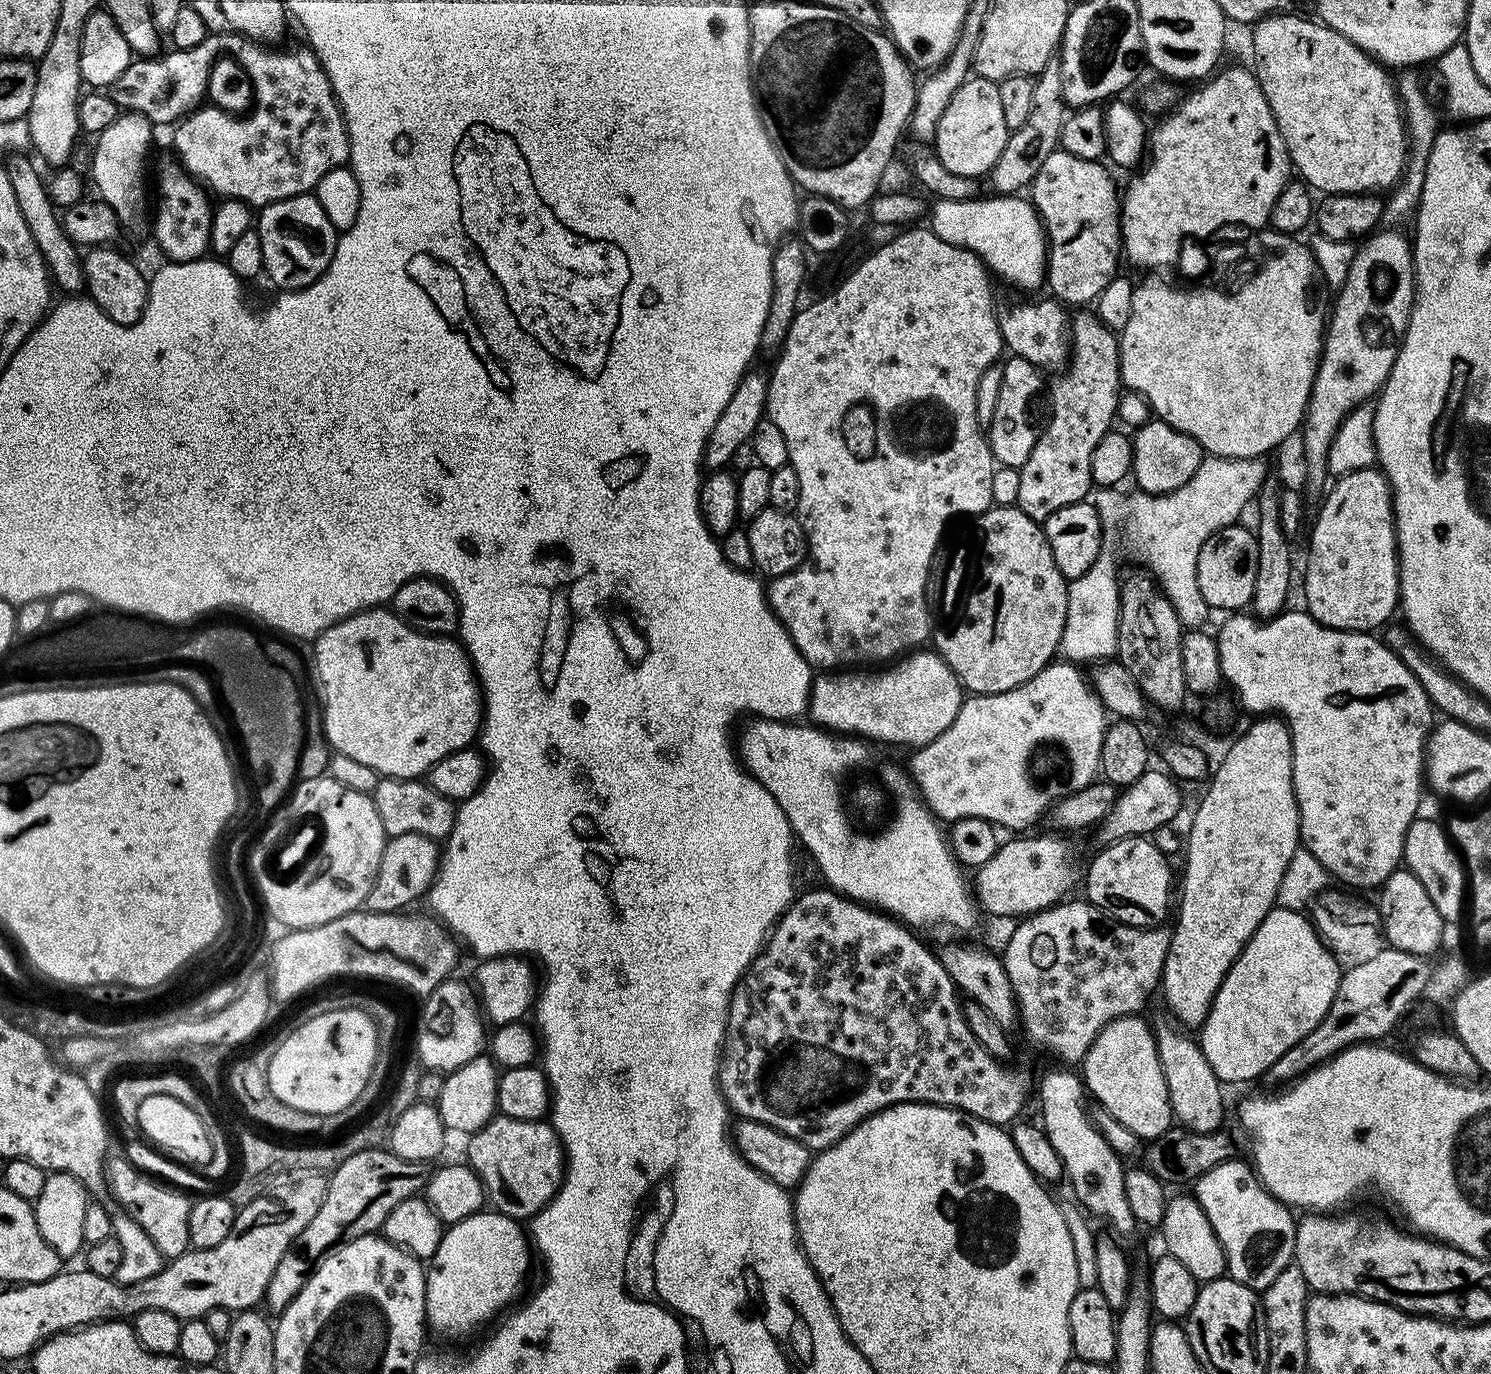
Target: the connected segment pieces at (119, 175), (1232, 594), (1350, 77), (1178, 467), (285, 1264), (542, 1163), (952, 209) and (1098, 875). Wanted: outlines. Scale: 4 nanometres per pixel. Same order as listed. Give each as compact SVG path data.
M137 112L121 113L115 121L97 135L96 146L92 154L92 180L98 190L97 195L111 206L125 229L130 228L136 232L146 232L148 228L144 186L141 180L144 176L144 160L152 142L152 132L154 132L154 126L144 115Z
M1237 522L1218 530L1202 546L1198 554L1198 590L1202 590L1202 598L1206 598L1209 609L1228 608L1224 610L1244 610L1251 605L1254 594L1254 578L1258 575L1258 542L1255 531L1251 527L1243 528Z
M1273 13L1270 15L1267 15L1260 19L1258 22L1256 22L1253 25L1252 32L1252 56L1254 58L1254 65L1252 65L1252 70L1256 74L1256 81L1259 82L1260 87L1262 87L1262 92L1266 96L1266 100L1268 102L1268 105L1270 106L1271 112L1275 116L1275 124L1278 126L1279 133L1282 134L1283 141L1286 142L1286 148L1287 148L1287 154L1288 159L1291 161L1293 167L1295 168L1295 171L1299 174L1299 177L1306 182L1306 184L1311 188L1314 189L1319 193L1325 194L1325 195L1340 195L1342 193L1356 193L1356 192L1383 192L1382 190L1386 189L1390 190L1393 189L1401 180L1403 177L1403 173L1405 171L1406 165L1407 165L1407 154L1408 154L1408 139L1407 139L1407 129L1406 125L1404 123L1403 118L1403 109L1402 105L1399 99L1399 93L1395 84L1394 80L1391 80L1389 74L1391 73L1377 60L1371 58L1367 53L1362 51L1360 47L1356 47L1353 42L1348 40L1348 38L1344 37L1344 35L1338 33L1338 31L1325 26L1322 22L1312 19L1311 17L1302 15L1301 13Z
M1159 418L1148 419L1144 425L1135 429L1132 436L1131 475L1134 480L1136 476L1135 487L1141 492L1149 492L1152 496L1178 490L1178 486L1186 486L1186 482L1194 478L1194 470L1198 470L1205 455L1204 447L1194 438L1190 438L1190 434Z
M383 1147L367 1148L342 1162L327 1177L328 1189L320 1199L318 1214L310 1221L310 1226L298 1234L298 1238L282 1254L282 1262L274 1266L270 1282L266 1286L262 1304L269 1313L279 1314L294 1302L294 1298L308 1281L313 1268L324 1257L329 1256L338 1246L354 1242L354 1238L371 1236L383 1229L386 1218L398 1202L423 1193L428 1186L430 1168L419 1160L403 1160Z
M495 1115L486 1126L471 1133L466 1163L482 1182L487 1203L517 1222L531 1221L560 1193L566 1157L564 1143L551 1123Z
M992 194L989 200L937 199L936 205L930 208L930 227L942 242L966 248L980 257L993 277L1001 276L1006 283L1021 288L1024 291L1021 293L1032 294L1035 288L1043 289L1046 284L1048 241L1044 221L1035 204L1022 197L1020 194Z
M1127 836L1099 849L1088 868L1088 903L1100 908L1117 924L1155 928L1165 923L1168 907L1174 904L1172 868L1148 836Z

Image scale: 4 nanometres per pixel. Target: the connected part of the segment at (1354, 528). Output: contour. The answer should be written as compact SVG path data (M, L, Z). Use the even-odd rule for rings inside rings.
M1376 466L1354 470L1350 474L1339 477L1335 483L1332 489L1331 487L1327 489L1328 497L1320 504L1320 513L1317 514L1316 521L1312 524L1312 537L1308 540L1308 569L1304 572L1304 600L1308 603L1305 604L1306 611L1327 628L1347 632L1375 633L1380 630L1376 628L1382 627L1383 629L1389 623L1387 620L1392 615L1397 615L1400 602L1400 553L1396 546L1396 513L1392 511L1392 487L1388 485L1388 479L1385 478L1384 473Z

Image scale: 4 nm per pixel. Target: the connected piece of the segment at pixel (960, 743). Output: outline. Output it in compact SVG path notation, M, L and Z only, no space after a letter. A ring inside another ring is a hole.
M1053 662L1047 664L1038 674L1034 674L1034 678L1030 678L1014 690L1006 690L1002 694L990 694L989 696L969 695L964 701L964 705L958 710L954 722L950 722L950 726L946 726L946 730L942 730L942 734L938 734L938 738L934 738L930 743L915 749L911 753L912 761L906 764L907 771L920 793L923 803L927 804L937 820L955 822L962 818L982 818L1001 829L1004 827L1028 830L1031 829L1028 828L1031 824L1038 823L1043 816L1047 817L1053 805L1059 803L1060 800L1066 799L1068 795L1093 784L1100 770L1102 742L1104 741L1104 732L1108 729L1110 723L1110 716L1105 711L1104 704L1090 683L1089 677L1083 676L1076 668L1079 667L1072 662Z

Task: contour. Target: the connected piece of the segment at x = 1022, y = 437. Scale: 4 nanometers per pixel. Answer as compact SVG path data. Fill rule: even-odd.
M1009 355L1007 359L1002 364L1002 390L998 390L998 406L994 406L994 418L986 429L986 439L997 465L1020 469L1049 420L1050 399L1041 369L1021 356Z

